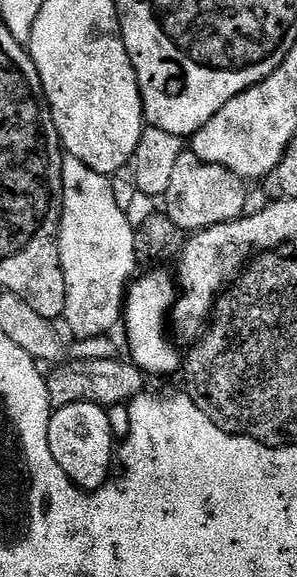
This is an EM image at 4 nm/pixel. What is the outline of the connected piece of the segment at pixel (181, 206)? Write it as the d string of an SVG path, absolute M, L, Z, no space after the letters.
M186 149L173 166L172 178L164 196L164 212L187 233L206 231L212 225L231 223L234 219L242 218L247 210L246 187L247 184L236 173L221 165L200 161L193 150Z

